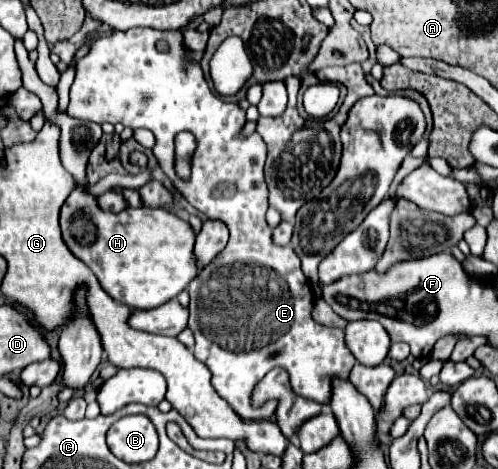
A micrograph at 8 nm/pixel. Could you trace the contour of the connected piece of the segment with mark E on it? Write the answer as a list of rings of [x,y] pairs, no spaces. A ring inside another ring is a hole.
[[[136,27],[128,31],[116,31],[108,37],[98,37],[88,55],[76,61],[76,77],[70,87],[70,117],[86,119],[94,123],[122,123],[132,129],[150,129],[156,137],[154,155],[162,171],[172,181],[174,189],[206,219],[224,221],[230,231],[228,245],[218,257],[206,265],[196,279],[188,285],[190,293],[190,329],[194,331],[194,355],[212,373],[212,385],[216,393],[228,401],[228,405],[244,417],[244,421],[268,419],[276,411],[276,401],[266,401],[264,407],[254,409],[250,405],[252,387],[274,367],[284,367],[290,375],[292,391],[300,397],[312,399],[316,403],[328,405],[332,395],[332,377],[348,379],[352,365],[356,363],[352,353],[344,345],[344,329],[322,327],[310,317],[314,295],[310,281],[300,269],[300,259],[292,247],[272,245],[272,229],[268,227],[264,215],[268,209],[268,189],[264,183],[264,161],[266,145],[260,135],[242,135],[246,123],[246,113],[236,103],[226,103],[214,95],[202,75],[200,65],[188,63],[184,59],[184,41],[180,31],[156,31],[148,27]],[[166,41],[168,51],[158,51],[156,43]],[[180,131],[190,131],[196,135],[198,149],[194,153],[192,177],[182,181],[174,173],[174,135]],[[278,351],[276,357],[270,357]]]

